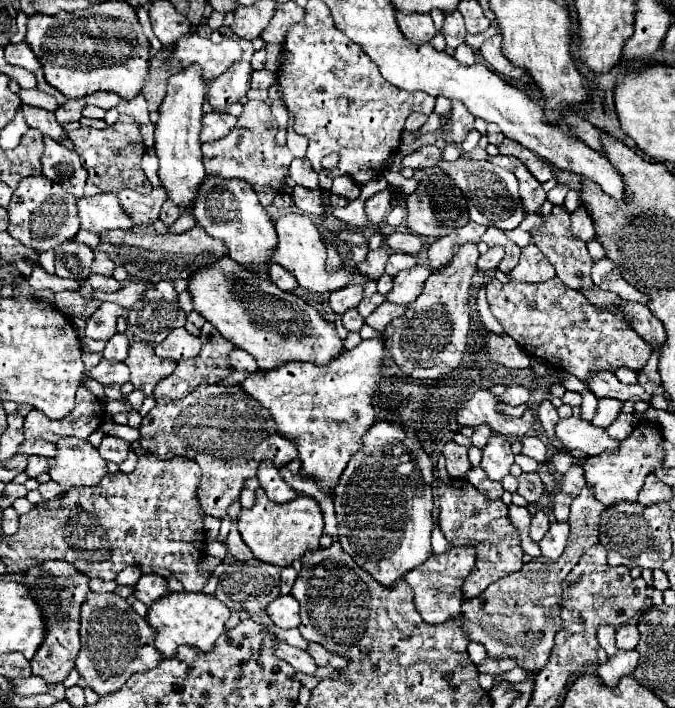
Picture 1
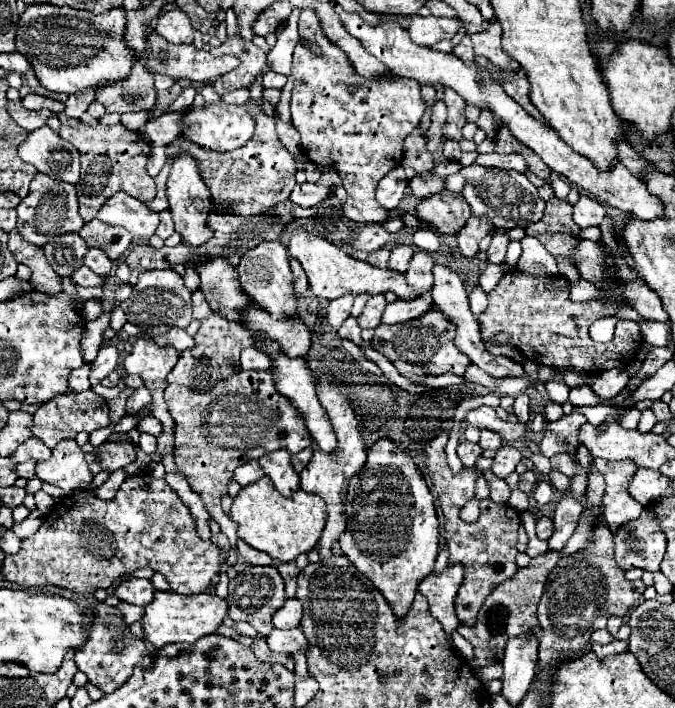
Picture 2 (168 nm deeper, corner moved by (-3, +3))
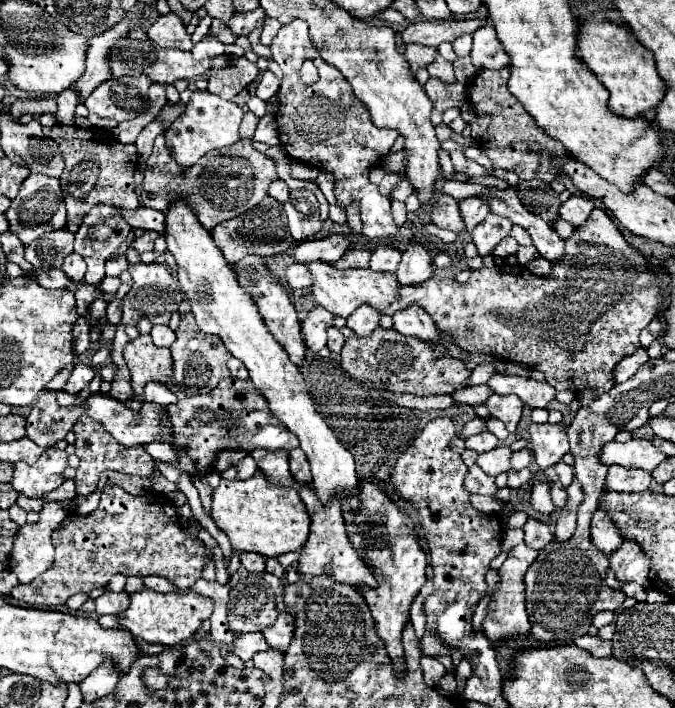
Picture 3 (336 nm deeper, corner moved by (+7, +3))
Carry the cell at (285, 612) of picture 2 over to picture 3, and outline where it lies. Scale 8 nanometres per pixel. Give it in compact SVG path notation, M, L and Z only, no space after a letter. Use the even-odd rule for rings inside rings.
M281 612L277 622L273 626L269 626L269 630L265 630L263 636L265 636L265 642L271 648L275 648L275 650L285 654L285 650L289 648L289 644L293 640L293 630L295 630L293 616L289 612Z

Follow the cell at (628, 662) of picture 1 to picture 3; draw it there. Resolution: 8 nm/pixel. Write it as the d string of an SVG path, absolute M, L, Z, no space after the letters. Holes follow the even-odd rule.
M581 636L581 638L575 638L573 640L575 646L591 652L595 658L601 658L601 656L611 656L611 642L609 640L601 640L599 636Z

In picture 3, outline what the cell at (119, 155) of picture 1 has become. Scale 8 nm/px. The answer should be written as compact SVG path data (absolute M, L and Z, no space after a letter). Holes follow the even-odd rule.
M55 124L51 128L43 128L43 134L59 144L65 162L59 182L67 204L67 230L77 232L85 214L95 204L109 204L121 210L133 210L139 206L133 182L133 172L138 162L134 144L121 144L116 140L109 142L107 138L101 144L100 129L80 128L76 125Z

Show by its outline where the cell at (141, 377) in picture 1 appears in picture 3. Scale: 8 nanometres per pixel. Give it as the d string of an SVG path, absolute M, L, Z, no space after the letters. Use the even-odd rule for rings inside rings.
M149 334L131 340L125 346L123 356L131 370L131 386L137 396L143 394L147 382L165 382L171 390L177 390L173 380L171 352L169 348L155 346Z

